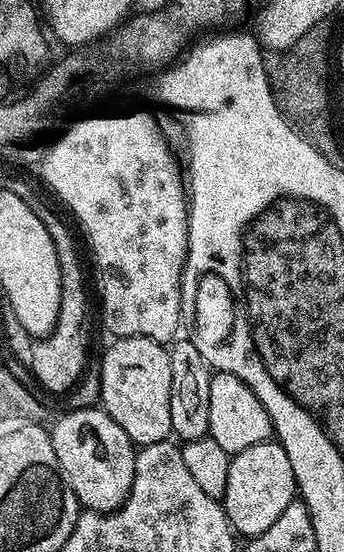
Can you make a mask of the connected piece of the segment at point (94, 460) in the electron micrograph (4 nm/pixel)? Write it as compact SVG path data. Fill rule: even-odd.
M99 407L69 411L58 416L55 427L50 428L53 453L57 453L59 467L67 486L75 490L80 508L89 511L115 511L129 497L135 476L136 444Z

